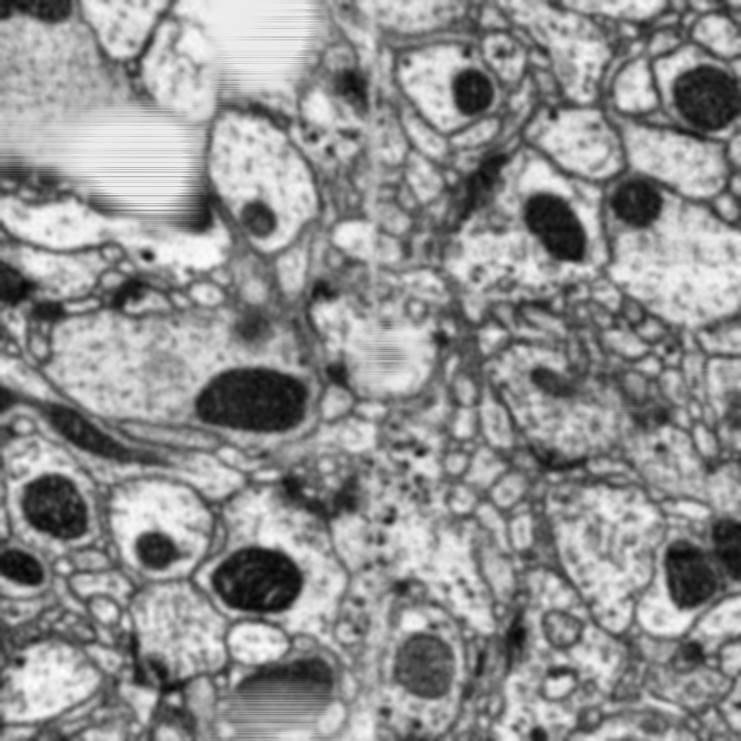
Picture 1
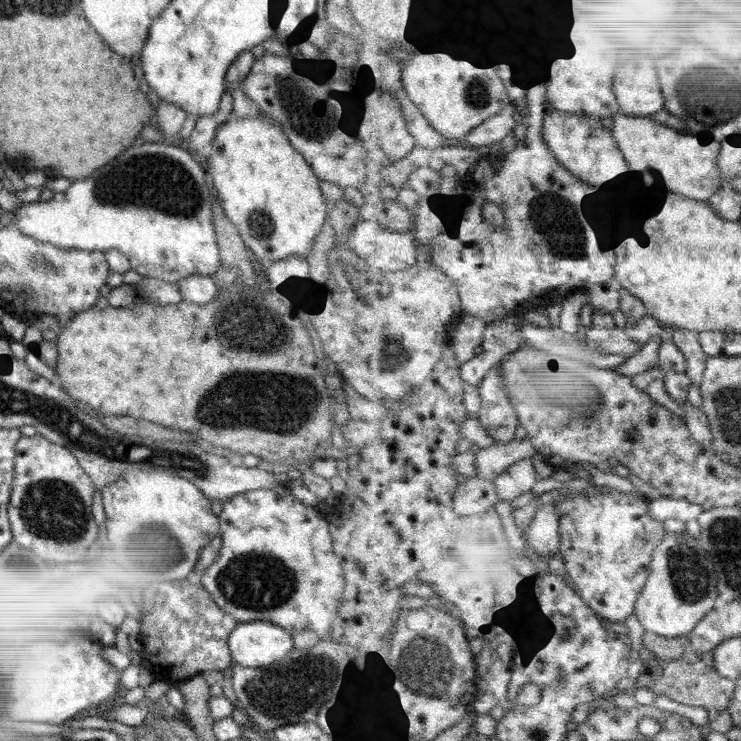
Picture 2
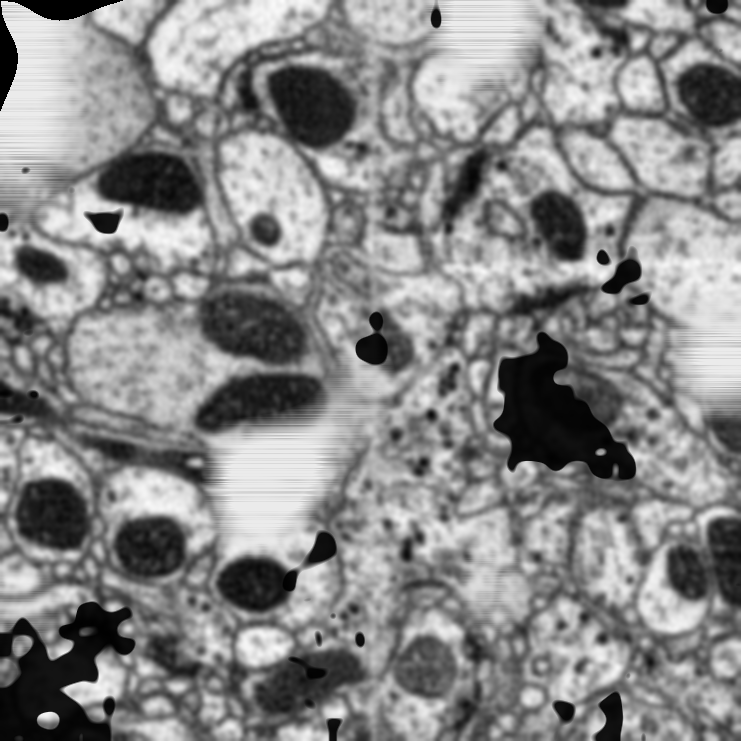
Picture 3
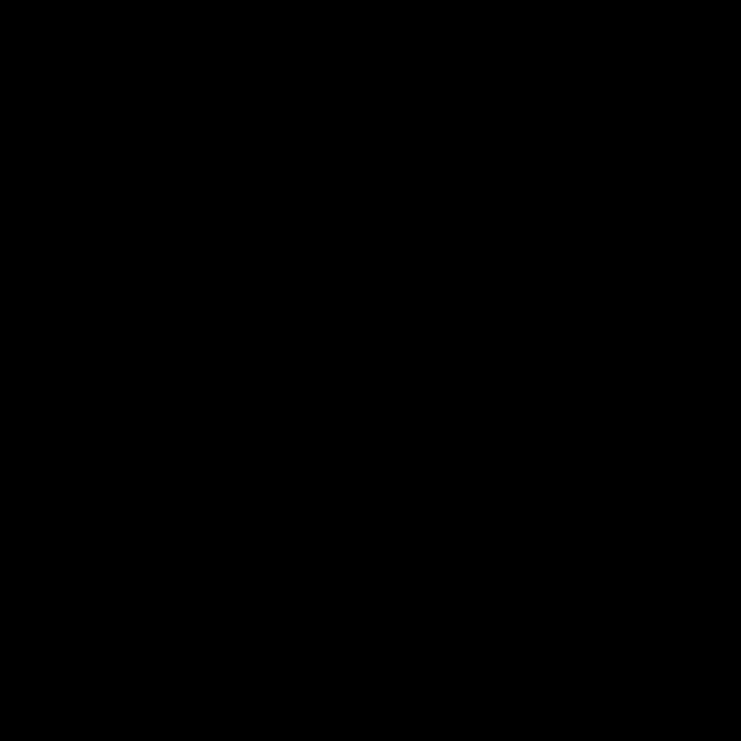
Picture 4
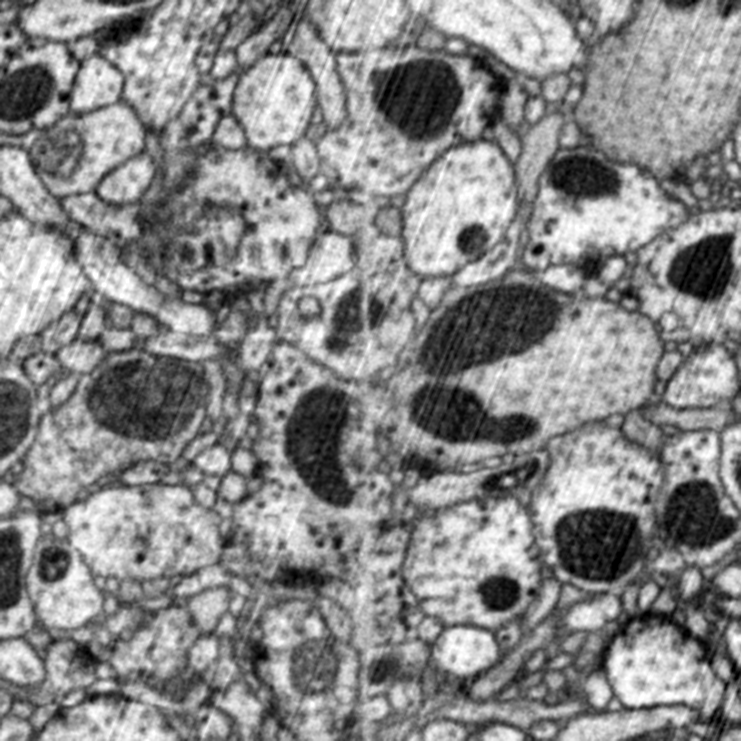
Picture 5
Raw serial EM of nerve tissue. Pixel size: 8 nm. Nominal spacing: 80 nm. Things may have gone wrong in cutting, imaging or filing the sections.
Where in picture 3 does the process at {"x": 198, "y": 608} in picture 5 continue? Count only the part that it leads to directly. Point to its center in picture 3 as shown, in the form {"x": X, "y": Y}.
{"x": 516, "y": 591}

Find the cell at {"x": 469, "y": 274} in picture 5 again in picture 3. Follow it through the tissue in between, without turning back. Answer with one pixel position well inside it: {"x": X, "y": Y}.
{"x": 241, "y": 265}

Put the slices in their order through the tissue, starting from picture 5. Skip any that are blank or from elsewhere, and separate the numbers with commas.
5, 3, 2, 1

